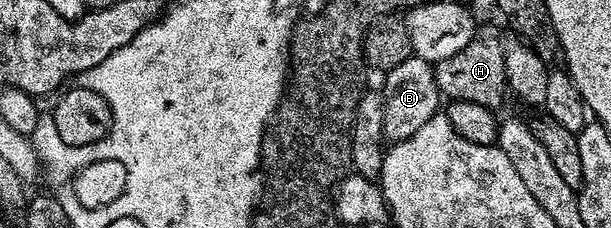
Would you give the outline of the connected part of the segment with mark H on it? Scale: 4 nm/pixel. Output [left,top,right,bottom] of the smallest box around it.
[433,24,507,109]

